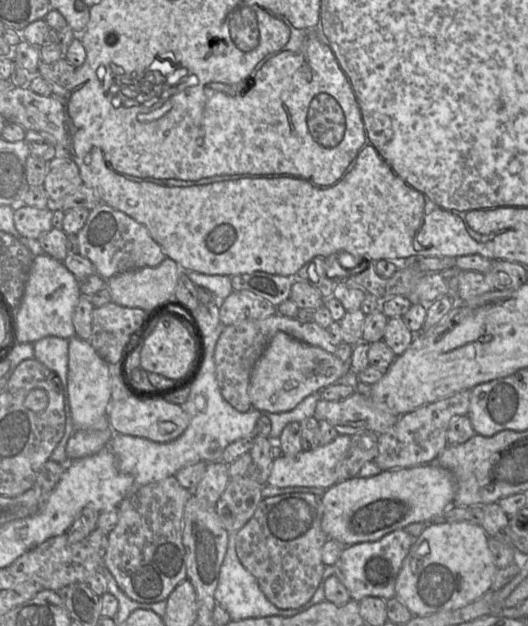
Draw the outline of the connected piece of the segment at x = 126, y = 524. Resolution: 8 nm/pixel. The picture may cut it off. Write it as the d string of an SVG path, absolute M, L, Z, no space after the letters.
M169 476L144 486L136 486L118 505L118 522L108 533L104 566L117 581L120 589L140 603L166 600L175 587L187 578L185 548L182 542L184 507L192 491L183 488L175 476Z

